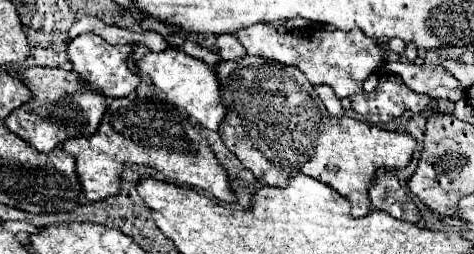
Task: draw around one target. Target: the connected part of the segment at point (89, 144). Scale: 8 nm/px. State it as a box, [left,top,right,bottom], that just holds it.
[62,98,238,204]

